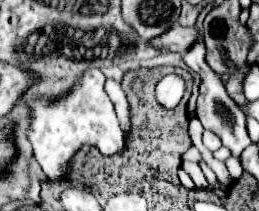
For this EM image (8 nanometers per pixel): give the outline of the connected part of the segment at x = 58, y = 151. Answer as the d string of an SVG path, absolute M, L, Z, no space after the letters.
M100 70L86 72L74 90L56 102L36 100L32 102L34 118L28 130L30 142L34 146L36 162L46 172L48 180L62 182L70 176L70 160L82 146L96 146L104 156L112 156L124 150L124 134L120 130L120 122L114 110L112 100L104 90L106 76Z

